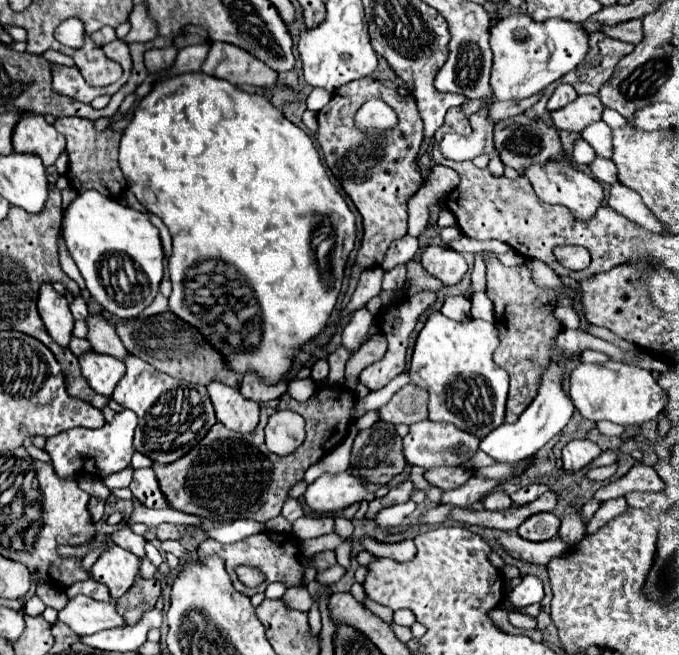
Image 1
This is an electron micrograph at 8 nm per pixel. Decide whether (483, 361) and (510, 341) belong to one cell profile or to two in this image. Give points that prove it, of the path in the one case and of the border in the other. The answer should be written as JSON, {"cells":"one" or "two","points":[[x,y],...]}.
{"cells":"two","points":[[494,322],[498,330],[500,344],[495,350],[493,358],[503,370],[507,371],[510,378],[506,401],[506,421]]}

